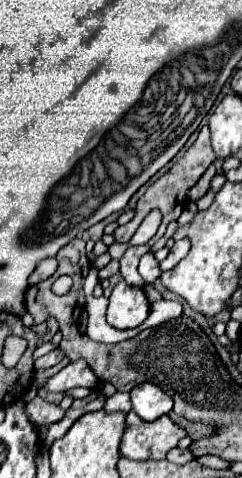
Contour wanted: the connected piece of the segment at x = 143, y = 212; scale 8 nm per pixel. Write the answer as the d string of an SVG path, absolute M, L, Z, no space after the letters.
M205 126L205 128L201 128L201 132L199 132L195 144L193 144L193 146L191 146L173 166L171 166L171 170L169 170L167 174L163 174L153 186L147 188L147 192L145 192L145 194L141 196L141 200L137 202L135 218L133 218L129 224L119 226L119 228L115 230L113 233L115 240L120 243L129 242L131 236L135 234L137 226L143 222L143 218L145 218L153 208L159 208L159 210L163 212L163 222L161 222L161 234L163 234L165 228L167 228L167 224L179 218L179 214L183 212L183 208L185 208L185 204L187 204L187 200L185 200L185 198L187 198L187 192L195 186L195 182L201 178L201 174L207 170L207 166L209 166L215 158L217 158L217 156L215 156L215 152L213 152L211 140L209 140L209 128Z

